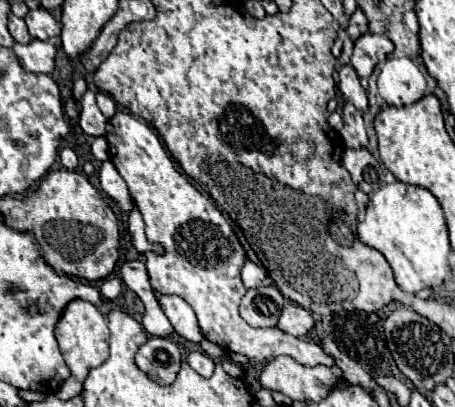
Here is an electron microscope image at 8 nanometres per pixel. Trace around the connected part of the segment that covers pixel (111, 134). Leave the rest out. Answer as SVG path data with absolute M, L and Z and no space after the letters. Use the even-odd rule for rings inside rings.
M116 112L106 124L106 140L110 160L128 184L130 196L144 216L148 242L158 242L166 250L164 256L154 252L144 254L148 278L156 294L178 294L184 298L196 312L202 334L224 350L248 356L250 364L268 362L284 354L302 366L334 366L334 358L326 356L320 344L288 336L276 328L252 328L240 318L238 306L246 294L240 270L246 262L246 252L214 200L204 198L176 170L150 124L128 112Z

